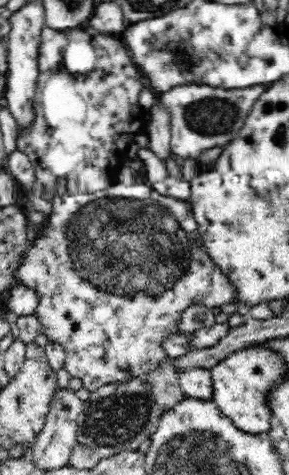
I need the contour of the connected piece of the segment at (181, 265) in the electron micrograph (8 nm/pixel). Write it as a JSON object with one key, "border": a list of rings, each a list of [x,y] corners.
{"border":[[[115,182],[110,188],[95,193],[55,195],[51,198],[51,203],[52,211],[48,216],[47,226],[24,255],[21,267],[16,272],[16,283],[33,289],[34,294],[37,294],[38,302],[34,314],[41,323],[40,332],[48,336],[48,340],[51,342],[57,342],[63,346],[63,350],[66,352],[64,366],[67,368],[69,377],[77,386],[84,386],[85,390],[92,393],[106,384],[125,382],[135,377],[148,375],[149,372],[155,371],[161,363],[172,360],[168,356],[164,344],[171,336],[179,333],[177,324],[179,324],[185,308],[189,308],[193,304],[203,304],[203,306],[217,311],[224,304],[233,303],[233,285],[229,283],[229,279],[222,274],[222,271],[211,263],[210,257],[206,254],[190,202],[159,195],[147,184],[124,186]]]}

